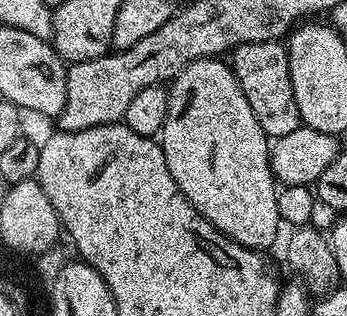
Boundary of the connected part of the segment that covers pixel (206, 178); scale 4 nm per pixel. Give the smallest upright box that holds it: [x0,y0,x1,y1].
[160,58,283,251]

